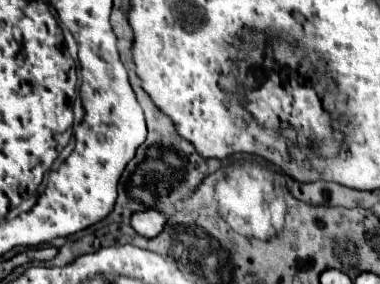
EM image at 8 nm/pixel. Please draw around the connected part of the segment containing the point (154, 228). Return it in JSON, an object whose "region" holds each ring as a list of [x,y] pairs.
{"region":[[[148,209],[146,213],[136,213],[136,215],[134,215],[132,227],[134,227],[136,233],[140,233],[142,237],[156,237],[158,233],[164,231],[166,221],[168,221],[168,219],[166,219],[166,213]]]}

